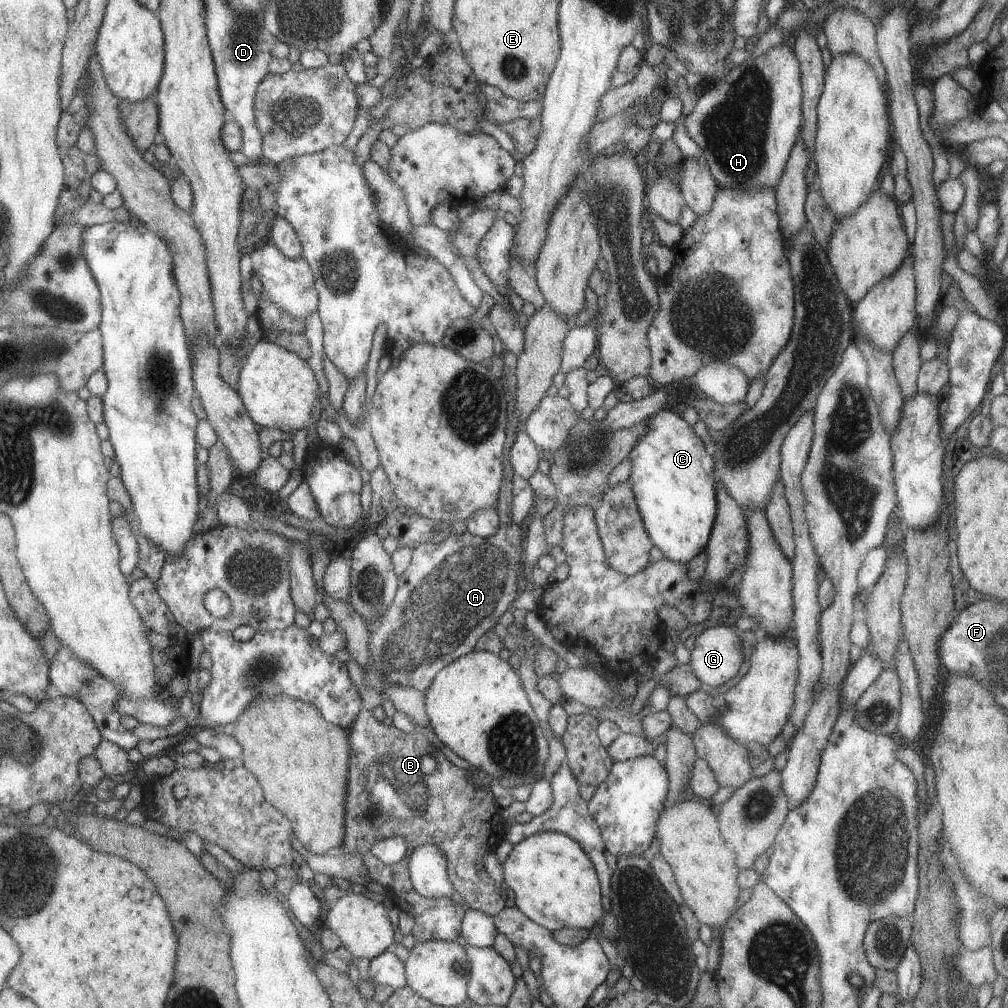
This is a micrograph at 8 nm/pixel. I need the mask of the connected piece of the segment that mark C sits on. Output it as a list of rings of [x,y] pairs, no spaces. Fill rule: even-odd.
[[[657,409],[645,417],[646,431],[628,450],[625,460],[632,463],[626,480],[649,538],[669,560],[687,564],[701,549],[706,548],[715,518],[714,460],[710,449],[679,415],[671,410]]]

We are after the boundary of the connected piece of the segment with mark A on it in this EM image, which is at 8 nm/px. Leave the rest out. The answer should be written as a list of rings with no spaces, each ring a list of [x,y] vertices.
[[[509,523],[508,525],[499,524],[493,534],[492,540],[471,534],[466,530],[461,534],[452,531],[451,534],[447,535],[438,543],[417,544],[413,549],[412,557],[407,568],[397,577],[397,588],[393,600],[387,605],[387,608],[384,608],[384,611],[379,616],[376,616],[374,619],[363,619],[368,632],[368,655],[371,657],[371,665],[362,668],[366,687],[375,692],[383,693],[384,689],[390,685],[399,685],[400,687],[414,688],[416,691],[425,693],[427,687],[430,685],[431,679],[440,668],[452,663],[455,659],[458,659],[459,656],[469,654],[473,651],[479,637],[484,632],[493,629],[493,626],[495,626],[501,614],[503,614],[505,610],[509,610],[511,602],[518,596],[517,576],[519,576],[520,571],[524,568],[524,560],[522,557],[524,539],[525,533],[523,526]]]

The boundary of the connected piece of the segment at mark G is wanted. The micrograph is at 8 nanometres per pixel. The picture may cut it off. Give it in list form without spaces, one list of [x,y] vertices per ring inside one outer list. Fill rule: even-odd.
[[[730,626],[703,629],[694,640],[689,666],[703,689],[733,678],[742,663],[742,642]]]

